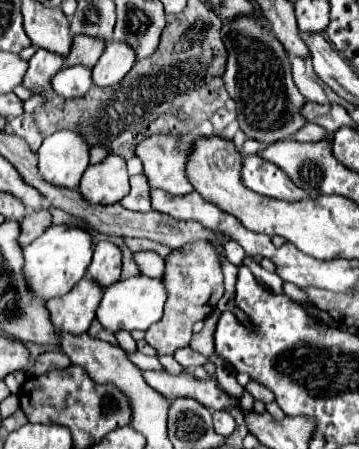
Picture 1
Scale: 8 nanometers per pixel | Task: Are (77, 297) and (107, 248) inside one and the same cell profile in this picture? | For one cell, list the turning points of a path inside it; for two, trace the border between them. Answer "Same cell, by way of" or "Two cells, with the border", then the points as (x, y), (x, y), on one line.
Two cells, with the border (87, 275), (90, 278), (92, 278), (92, 280), (94, 280), (96, 284), (99, 284), (100, 288), (103, 288)

